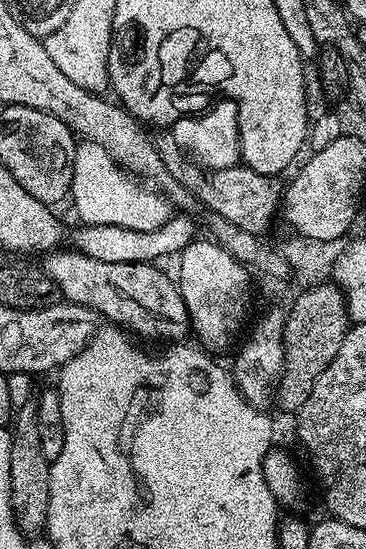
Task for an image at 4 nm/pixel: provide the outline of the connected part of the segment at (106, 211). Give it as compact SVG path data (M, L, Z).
M82 140L74 147L74 175L69 197L74 198L74 210L88 226L114 224L134 228L136 232L158 230L170 217L170 201L157 189L135 180L122 167L115 164L112 156L100 148L100 144Z

